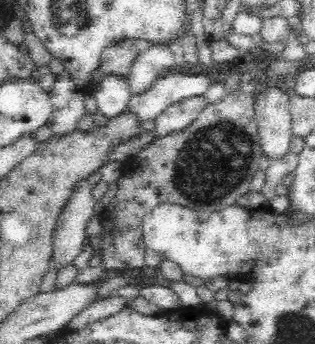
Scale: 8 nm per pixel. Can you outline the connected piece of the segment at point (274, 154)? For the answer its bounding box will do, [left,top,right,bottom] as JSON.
[255,88,292,163]

